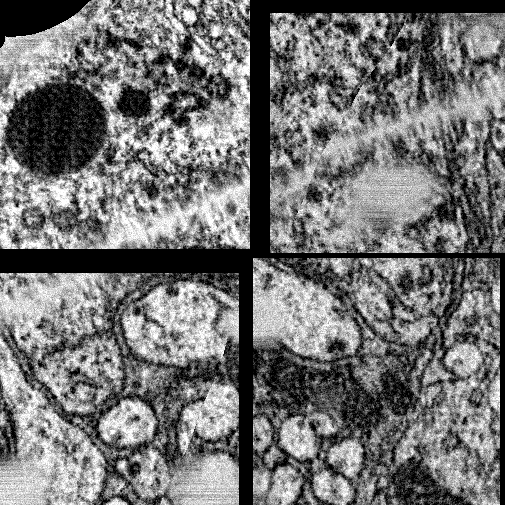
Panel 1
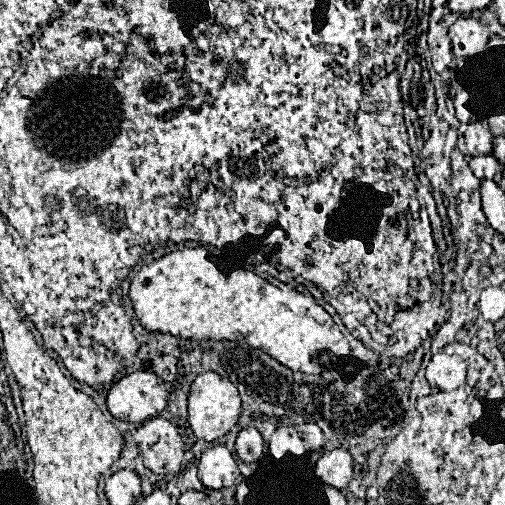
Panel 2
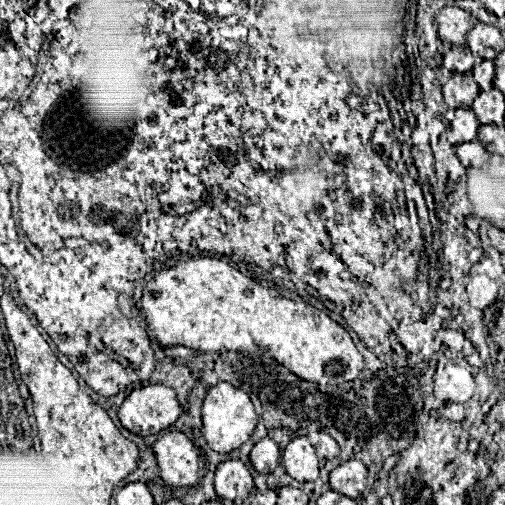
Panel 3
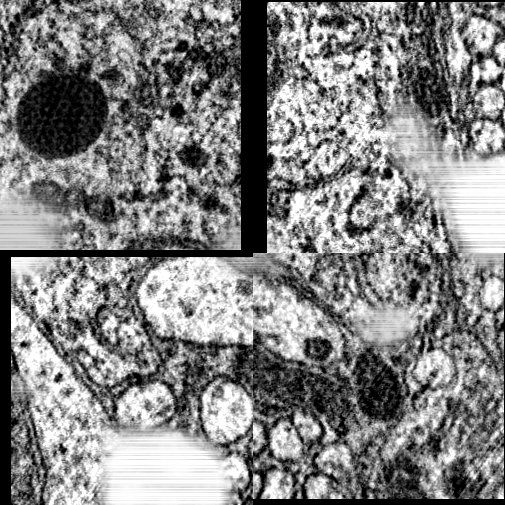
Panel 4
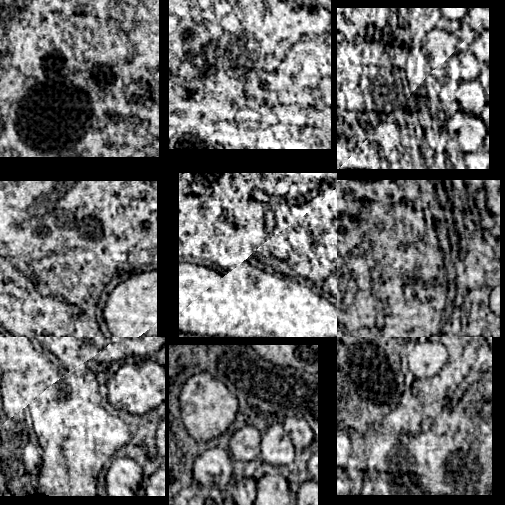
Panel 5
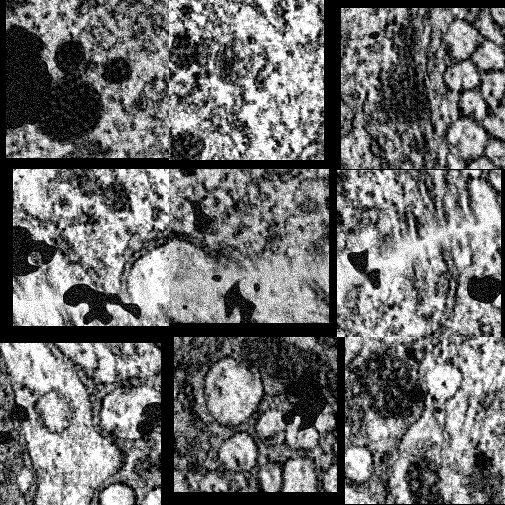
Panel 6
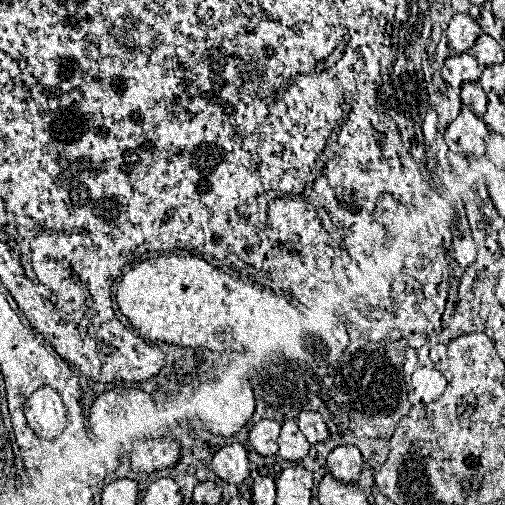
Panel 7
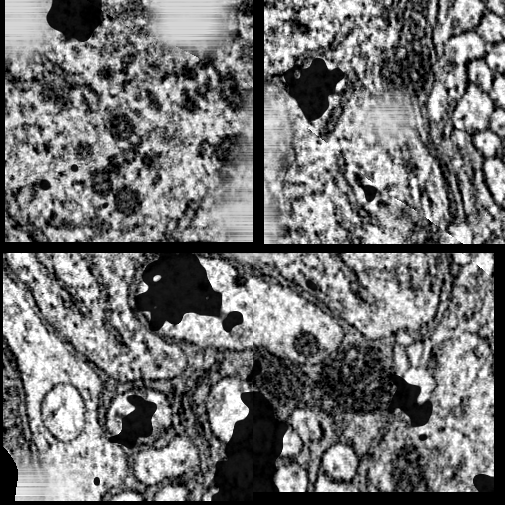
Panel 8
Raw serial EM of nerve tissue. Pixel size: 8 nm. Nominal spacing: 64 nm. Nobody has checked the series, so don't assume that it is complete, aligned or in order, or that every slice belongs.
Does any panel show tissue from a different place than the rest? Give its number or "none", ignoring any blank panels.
none

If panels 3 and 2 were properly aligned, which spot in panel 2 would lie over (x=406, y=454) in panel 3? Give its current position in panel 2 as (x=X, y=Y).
(x=392, y=443)

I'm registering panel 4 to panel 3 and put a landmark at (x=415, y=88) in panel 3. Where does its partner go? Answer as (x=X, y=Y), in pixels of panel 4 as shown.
(x=443, y=100)

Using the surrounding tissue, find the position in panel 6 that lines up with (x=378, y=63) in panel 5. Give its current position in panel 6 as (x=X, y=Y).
(x=398, y=56)

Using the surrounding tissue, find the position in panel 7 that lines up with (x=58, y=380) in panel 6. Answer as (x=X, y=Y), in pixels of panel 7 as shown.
(x=51, y=380)

